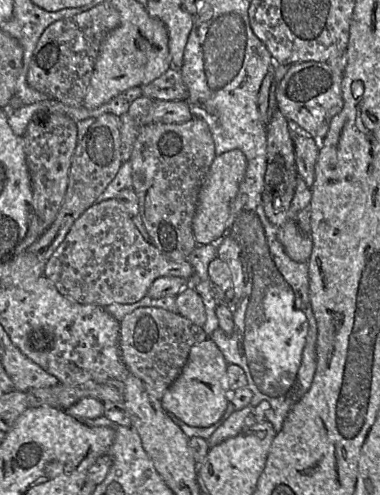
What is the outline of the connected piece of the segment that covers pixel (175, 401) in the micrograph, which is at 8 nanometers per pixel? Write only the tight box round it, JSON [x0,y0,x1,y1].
[160,339,229,427]

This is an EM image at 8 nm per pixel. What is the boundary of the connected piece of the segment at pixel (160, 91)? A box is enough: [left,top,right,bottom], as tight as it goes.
[142,68,188,101]

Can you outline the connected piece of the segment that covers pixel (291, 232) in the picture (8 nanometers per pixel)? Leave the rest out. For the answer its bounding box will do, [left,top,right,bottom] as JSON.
[277,220,313,264]

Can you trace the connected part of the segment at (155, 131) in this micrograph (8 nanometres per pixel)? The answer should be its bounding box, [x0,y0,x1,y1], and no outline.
[129,118,216,262]

